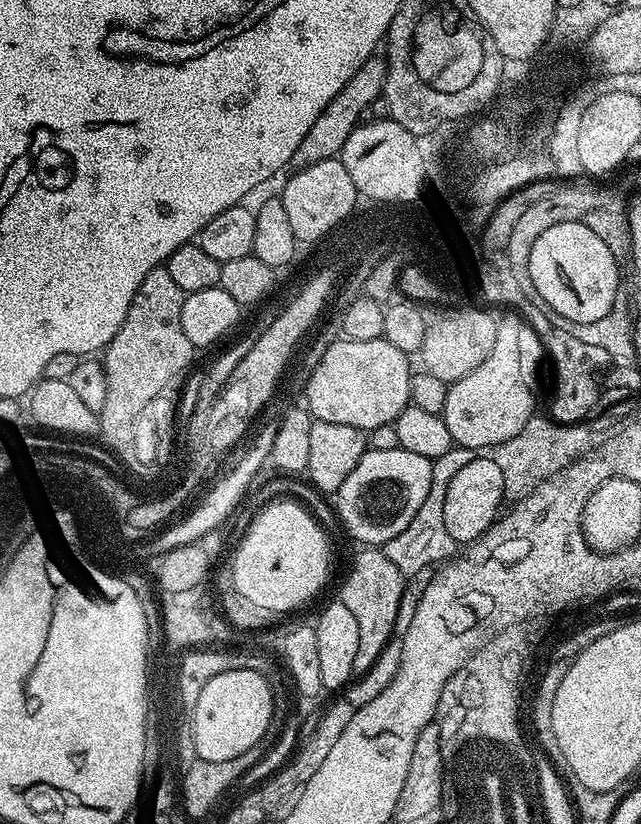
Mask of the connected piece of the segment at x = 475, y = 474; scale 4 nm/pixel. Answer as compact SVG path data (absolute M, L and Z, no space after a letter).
M488 454L473 455L472 461L468 465L462 466L462 470L458 470L458 474L454 474L454 478L450 478L450 486L446 486L446 531L449 532L450 538L456 540L457 545L467 546L477 540L490 525L496 523L502 512L500 504L504 503L504 483L502 482L502 470L498 470L498 462Z

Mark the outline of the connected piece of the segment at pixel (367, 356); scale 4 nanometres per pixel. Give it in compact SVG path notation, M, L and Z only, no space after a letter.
M336 338L336 341L325 350L320 356L320 361L312 368L312 373L308 376L308 389L305 390L304 396L306 401L306 407L309 412L312 413L315 419L322 422L342 422L342 426L354 426L361 430L369 430L368 428L384 428L391 425L398 418L398 414L402 414L402 410L409 407L410 401L408 395L410 394L410 378L414 371L413 365L408 365L410 360L409 353L398 350L398 346L390 346L390 342L383 338L379 340L371 340L370 342L354 342L353 340L346 340L343 338Z

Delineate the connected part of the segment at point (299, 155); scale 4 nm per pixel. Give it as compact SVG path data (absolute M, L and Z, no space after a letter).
M374 54L366 62L362 62L362 66L354 74L354 78L350 78L350 82L346 82L346 86L342 86L342 90L338 90L338 94L334 94L334 98L330 98L330 106L326 106L326 110L322 110L322 114L318 114L314 126L310 126L306 138L302 138L298 150L294 150L291 167L299 170L306 166L314 166L314 162L337 159L341 150L346 146L346 138L350 138L350 134L361 123L370 104L381 96L384 77L385 63L382 56Z

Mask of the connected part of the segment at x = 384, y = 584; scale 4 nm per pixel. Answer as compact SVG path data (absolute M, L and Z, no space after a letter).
M364 546L359 551L344 576L344 585L338 596L339 603L344 604L358 621L358 650L354 657L354 673L357 677L366 674L382 654L383 648L394 640L392 632L397 631L398 606L406 593L406 578L398 566L386 558L384 551L376 546Z

